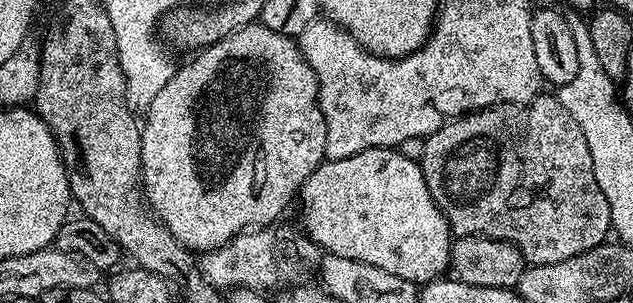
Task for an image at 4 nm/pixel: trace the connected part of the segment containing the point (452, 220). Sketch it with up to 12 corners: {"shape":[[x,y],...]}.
{"shape":[[556,96],[424,138],[454,238],[529,265],[606,244],[611,207]]}

